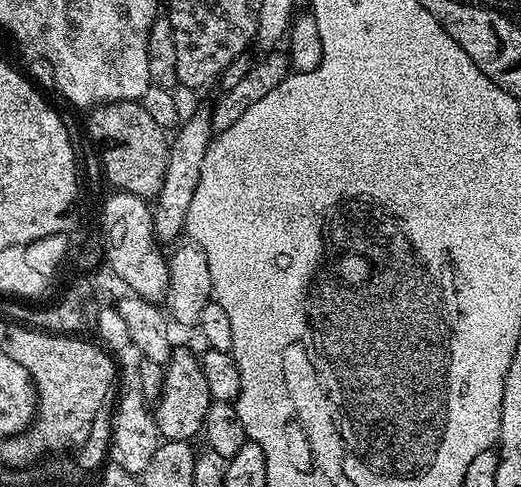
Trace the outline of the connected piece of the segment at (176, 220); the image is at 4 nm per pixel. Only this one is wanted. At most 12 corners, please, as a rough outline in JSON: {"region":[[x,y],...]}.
{"region":[[194,111],[170,142],[152,211],[164,244],[185,233],[186,212],[214,137]]}

